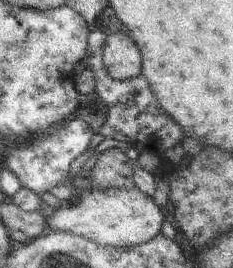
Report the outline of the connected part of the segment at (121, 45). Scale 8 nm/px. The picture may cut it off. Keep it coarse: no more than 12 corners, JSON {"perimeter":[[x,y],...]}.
{"perimeter":[[112,33],[102,67],[115,80],[142,74],[131,36]]}

